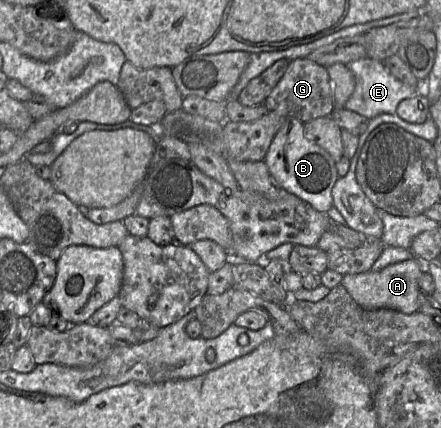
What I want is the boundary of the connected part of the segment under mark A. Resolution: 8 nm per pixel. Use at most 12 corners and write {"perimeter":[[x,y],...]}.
{"perimeter":[[416,258],[380,271],[343,275],[363,309],[419,310]]}

